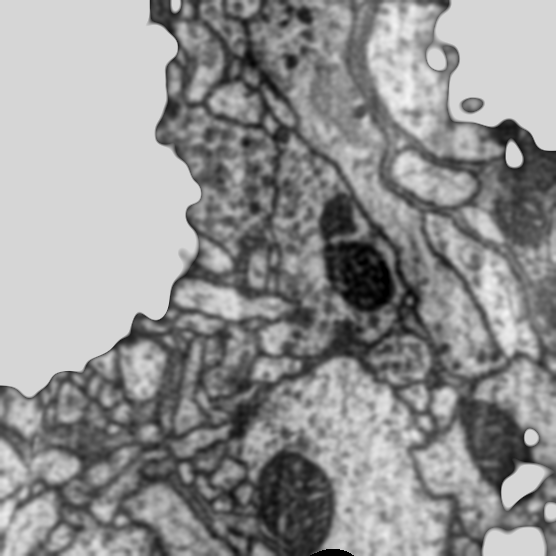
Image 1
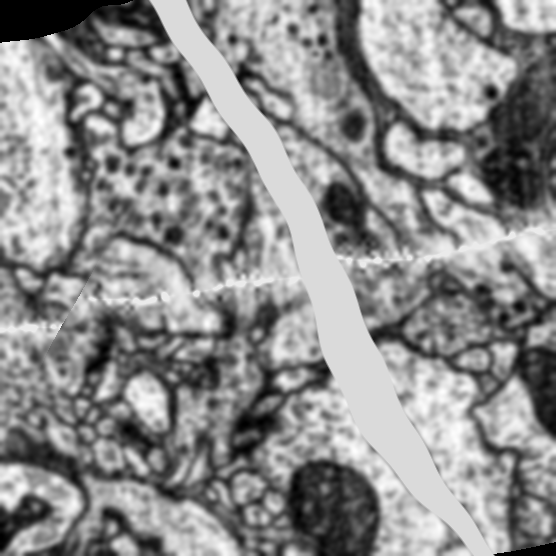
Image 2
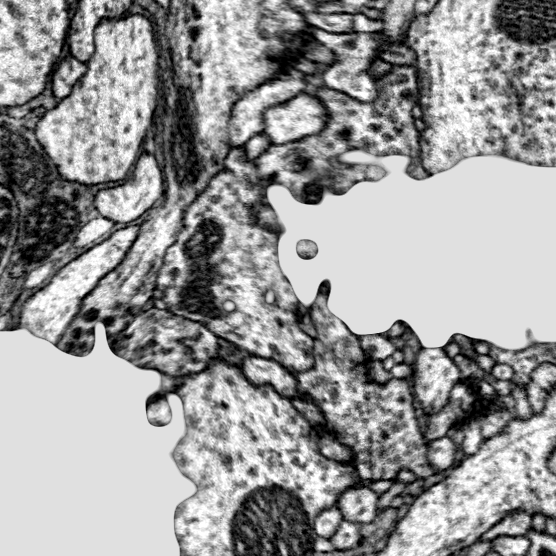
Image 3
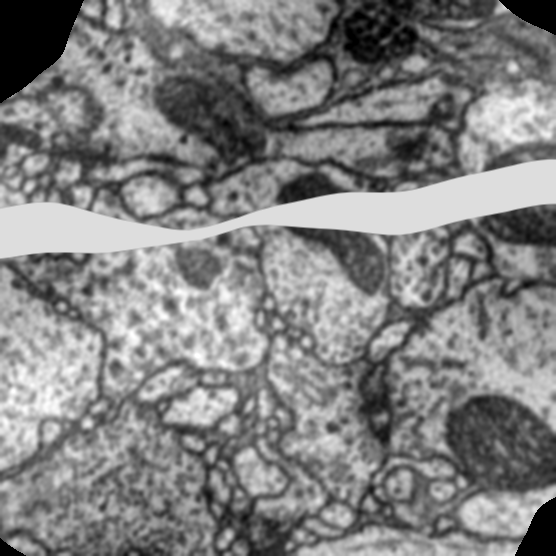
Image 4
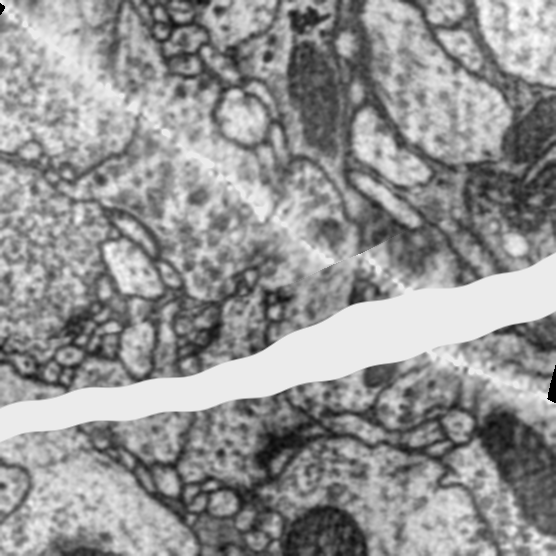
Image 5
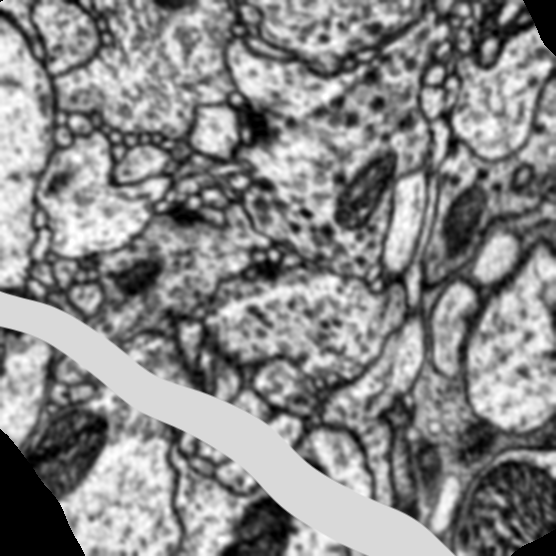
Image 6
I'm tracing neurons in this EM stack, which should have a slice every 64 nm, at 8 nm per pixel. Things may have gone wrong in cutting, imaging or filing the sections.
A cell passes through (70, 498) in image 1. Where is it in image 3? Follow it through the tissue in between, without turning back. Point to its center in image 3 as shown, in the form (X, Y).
(515, 524)

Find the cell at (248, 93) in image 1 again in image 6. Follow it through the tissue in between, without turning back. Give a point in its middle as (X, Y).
(409, 208)

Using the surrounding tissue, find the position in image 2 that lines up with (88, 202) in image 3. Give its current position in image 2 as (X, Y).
(469, 151)

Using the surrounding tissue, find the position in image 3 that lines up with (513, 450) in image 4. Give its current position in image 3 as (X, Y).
(268, 554)

